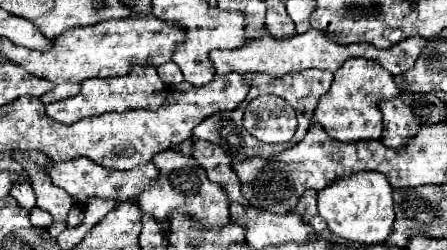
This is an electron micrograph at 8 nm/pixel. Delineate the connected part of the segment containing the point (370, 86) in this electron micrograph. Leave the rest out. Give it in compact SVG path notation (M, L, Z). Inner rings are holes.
M352 57L336 73L328 93L324 93L314 111L314 121L324 127L324 131L342 143L356 143L362 139L380 139L382 135L382 113L378 103L382 99L392 99L400 95L394 83L394 75L388 75L376 61Z

